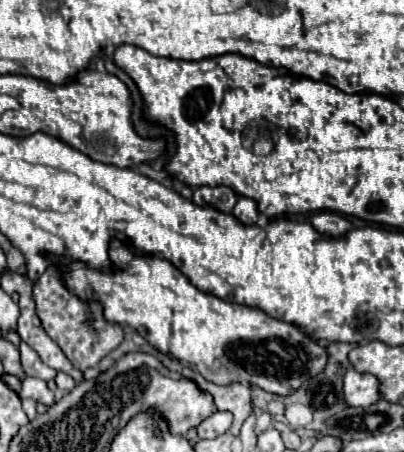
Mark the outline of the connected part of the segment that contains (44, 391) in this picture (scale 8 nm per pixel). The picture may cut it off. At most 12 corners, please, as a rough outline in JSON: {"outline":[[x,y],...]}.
{"outline":[[24,378],[18,392],[46,406],[54,404],[54,394],[44,380]]}

